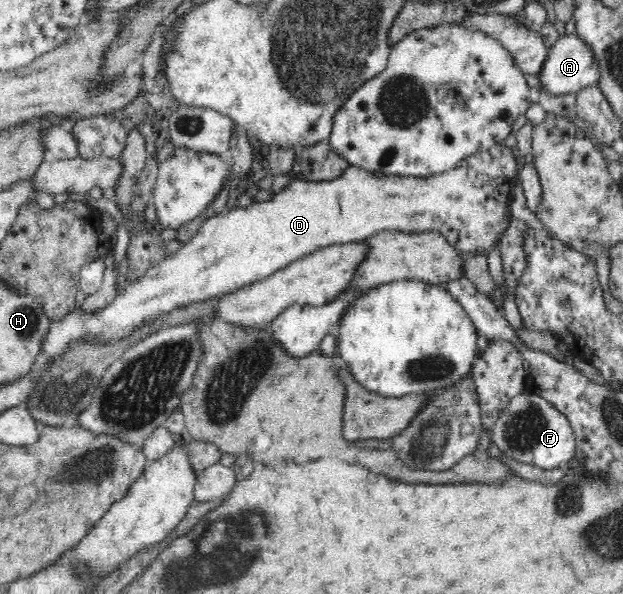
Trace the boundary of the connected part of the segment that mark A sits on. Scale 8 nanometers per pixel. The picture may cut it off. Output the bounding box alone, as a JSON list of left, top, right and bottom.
[539,34,601,96]

